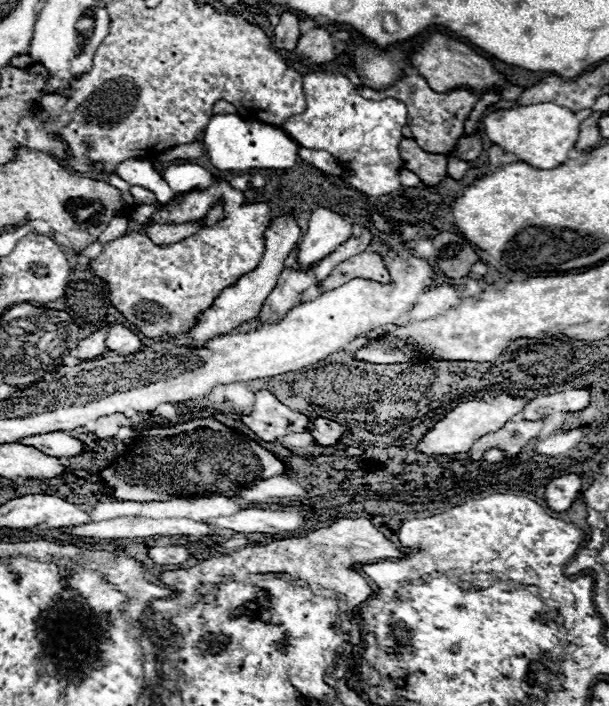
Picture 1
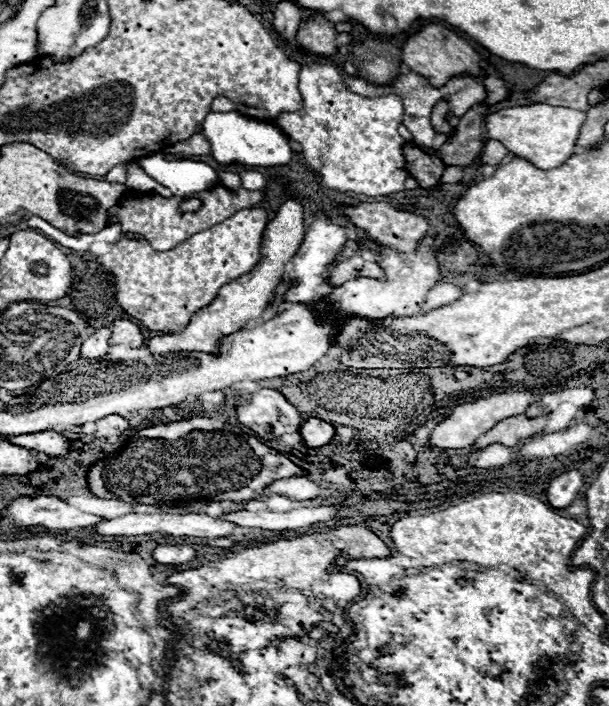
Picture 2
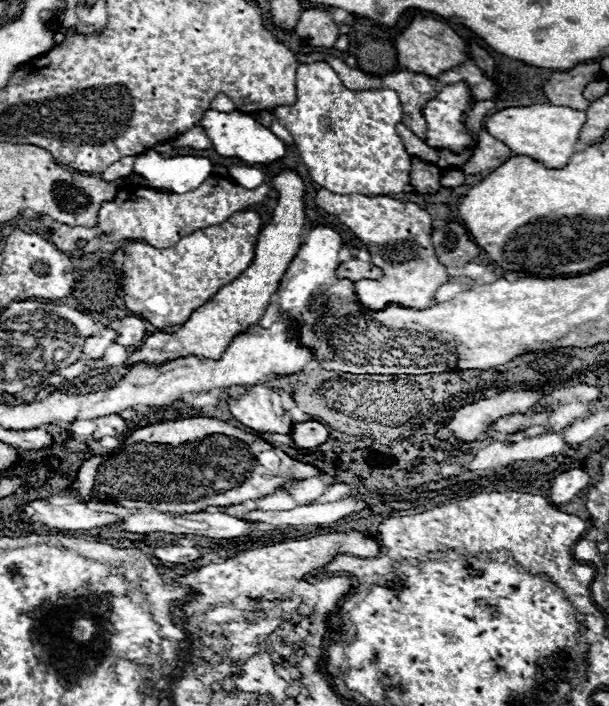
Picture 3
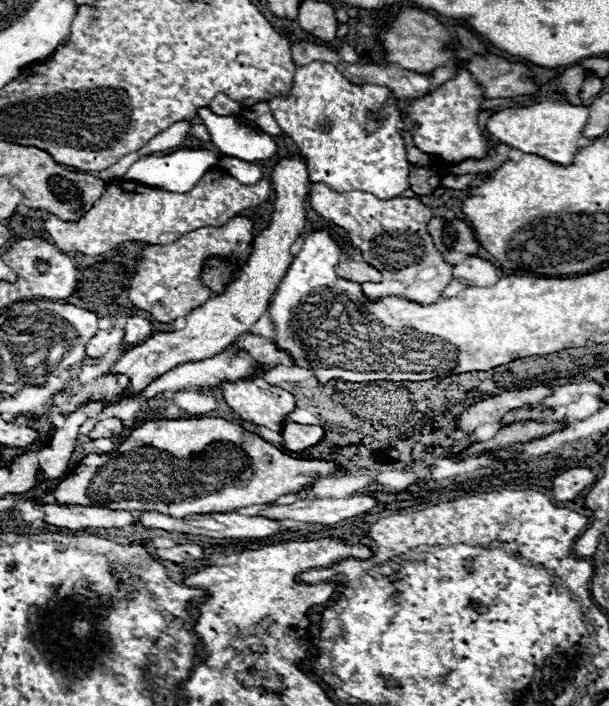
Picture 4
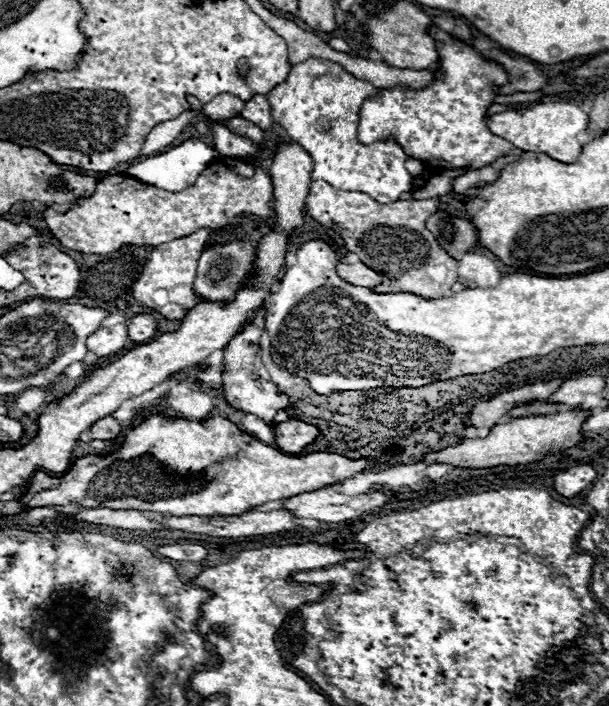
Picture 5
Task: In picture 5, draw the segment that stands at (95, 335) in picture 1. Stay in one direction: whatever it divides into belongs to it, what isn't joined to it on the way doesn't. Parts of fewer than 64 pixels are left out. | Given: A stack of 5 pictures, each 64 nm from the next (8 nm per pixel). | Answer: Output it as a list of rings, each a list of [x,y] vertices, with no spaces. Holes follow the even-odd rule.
[[[116,324],[110,328],[100,328],[88,338],[88,350],[98,358],[110,356],[126,348],[128,344],[128,324]]]

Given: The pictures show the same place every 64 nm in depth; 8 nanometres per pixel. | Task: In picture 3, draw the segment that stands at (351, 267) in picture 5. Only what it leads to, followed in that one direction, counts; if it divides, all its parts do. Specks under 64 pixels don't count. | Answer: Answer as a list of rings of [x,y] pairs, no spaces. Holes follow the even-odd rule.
[[[348,260],[348,262],[340,262],[336,268],[336,276],[338,278],[348,278],[348,280],[362,280],[362,278],[374,278],[380,280],[382,278],[382,270],[378,266],[372,266],[370,262],[362,262],[362,260]]]

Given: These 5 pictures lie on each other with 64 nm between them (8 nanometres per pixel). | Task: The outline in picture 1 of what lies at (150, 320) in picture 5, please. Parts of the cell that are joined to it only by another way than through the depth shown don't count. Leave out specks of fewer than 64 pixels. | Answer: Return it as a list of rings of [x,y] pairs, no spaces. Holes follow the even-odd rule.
[[[114,324],[112,330],[108,332],[106,346],[108,346],[108,350],[112,350],[112,352],[134,354],[134,352],[142,346],[142,340],[140,340],[140,336],[138,336],[134,330],[130,330],[128,326]]]

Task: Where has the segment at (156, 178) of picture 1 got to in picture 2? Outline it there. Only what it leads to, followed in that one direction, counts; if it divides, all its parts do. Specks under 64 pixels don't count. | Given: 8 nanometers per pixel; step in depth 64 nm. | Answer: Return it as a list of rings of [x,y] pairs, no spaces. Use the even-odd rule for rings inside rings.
[[[134,162],[128,168],[128,176],[126,176],[126,186],[134,188],[134,190],[142,190],[142,192],[154,192],[154,194],[164,194],[164,196],[172,196],[172,192],[164,186],[160,186],[158,182],[154,182],[142,168],[138,168]]]

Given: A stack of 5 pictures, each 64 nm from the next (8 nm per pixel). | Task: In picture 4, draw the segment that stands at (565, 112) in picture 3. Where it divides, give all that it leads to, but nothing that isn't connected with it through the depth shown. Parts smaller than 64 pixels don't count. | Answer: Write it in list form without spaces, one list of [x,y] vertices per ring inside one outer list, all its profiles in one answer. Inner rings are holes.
[[[544,102],[534,104],[530,108],[508,108],[500,110],[488,120],[488,132],[498,138],[500,142],[522,150],[526,154],[538,154],[548,158],[556,164],[570,164],[578,152],[578,138],[582,136],[582,130],[588,122],[588,108],[576,106],[576,110],[570,110],[572,104],[560,104],[560,102]]]

